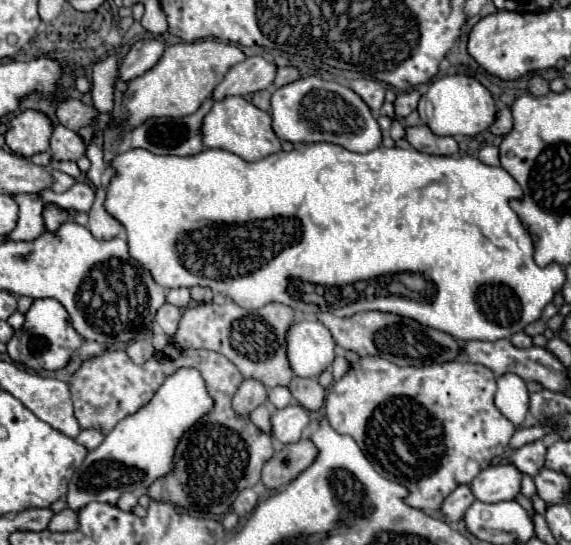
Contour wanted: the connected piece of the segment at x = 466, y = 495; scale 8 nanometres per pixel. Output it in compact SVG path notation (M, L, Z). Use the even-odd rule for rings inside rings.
M465 484L465 486L459 486L455 488L441 504L441 514L443 514L443 520L445 522L459 522L465 514L465 510L475 502L475 496L471 496L471 488Z

